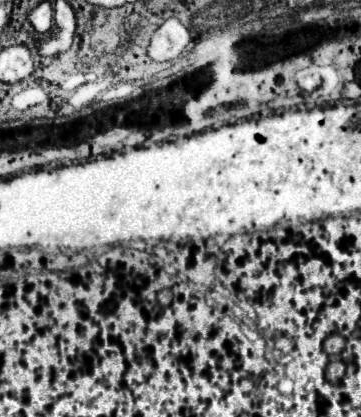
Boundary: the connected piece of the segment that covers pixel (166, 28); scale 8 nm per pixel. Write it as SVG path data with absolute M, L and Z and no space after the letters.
M169 18L155 30L151 44L147 48L147 54L155 62L173 60L185 50L189 40L191 40L189 30L177 18Z

